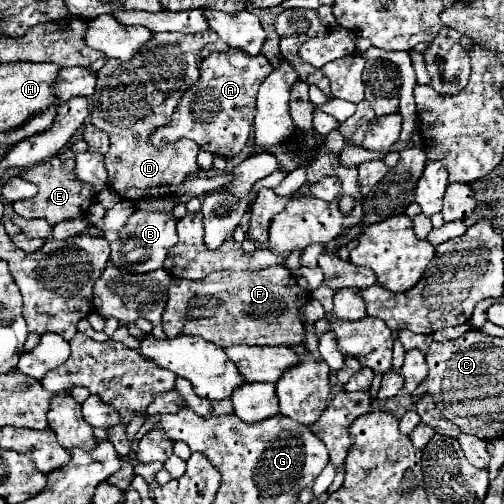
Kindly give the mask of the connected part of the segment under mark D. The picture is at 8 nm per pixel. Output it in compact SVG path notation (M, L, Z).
M213 30L195 32L195 34L153 34L153 40L149 40L149 44L145 44L145 48L141 48L141 52L133 56L133 60L123 62L123 60L107 58L103 68L97 72L95 94L91 96L91 124L107 132L111 138L111 146L105 154L105 168L109 172L109 186L123 200L137 202L157 196L169 196L177 190L177 186L183 180L199 176L203 172L197 166L199 146L193 140L179 140L157 148L149 144L149 136L171 120L183 92L197 82L203 46L209 42L217 42L217 38L219 36Z

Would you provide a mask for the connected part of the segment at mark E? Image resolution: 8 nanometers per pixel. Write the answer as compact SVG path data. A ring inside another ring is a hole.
M57 156L41 162L41 164L35 164L23 172L19 172L21 178L37 184L39 192L29 198L29 200L17 200L13 202L13 210L23 216L23 218L45 218L51 226L55 226L57 222L63 222L63 220L71 220L71 218L79 218L79 216L85 216L89 212L89 206L95 204L97 200L97 194L93 192L93 186L91 184L85 184L81 180L77 180L73 176L73 168L75 168L75 160L69 158L65 162L61 162Z

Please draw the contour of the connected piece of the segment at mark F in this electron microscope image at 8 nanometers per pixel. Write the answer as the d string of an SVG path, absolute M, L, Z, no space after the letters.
M271 266L259 272L233 272L221 270L211 272L205 280L173 280L169 286L169 300L163 312L163 332L167 338L191 334L201 336L221 348L233 344L259 344L259 346L291 346L305 340L305 330L299 320L299 310L309 302L305 292L293 274L285 266Z

